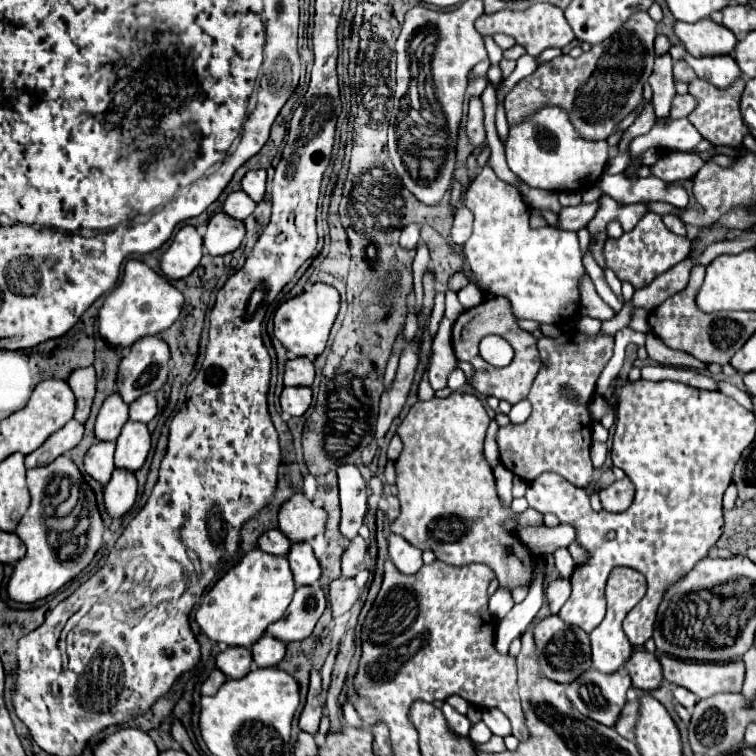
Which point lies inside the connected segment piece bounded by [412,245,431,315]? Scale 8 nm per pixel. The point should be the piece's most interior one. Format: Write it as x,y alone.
422,260

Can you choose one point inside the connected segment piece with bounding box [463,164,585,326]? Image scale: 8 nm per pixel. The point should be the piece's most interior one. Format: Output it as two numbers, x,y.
538,271

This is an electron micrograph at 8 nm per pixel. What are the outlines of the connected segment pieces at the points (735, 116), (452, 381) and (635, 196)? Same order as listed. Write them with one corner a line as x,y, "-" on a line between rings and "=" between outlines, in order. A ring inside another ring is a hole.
695,78
689,84
689,92
699,100
697,108
691,112
689,122
697,128
697,132
703,136
703,140
708,140
713,146
731,146
731,148
744,148
743,138
750,133
747,124
743,121
743,116
739,112
739,100
743,94
743,86
745,86
745,78
737,78
729,88
717,88
709,82
703,82
699,78
=
453,368
453,372
449,374
449,388
455,392
459,390
461,386
467,384
467,378
465,378
465,372
461,368
=
603,174
599,178
599,188
623,206
637,202
667,202
677,208
685,208
689,202
689,194
683,186
673,186
653,176
629,180
621,174
617,176

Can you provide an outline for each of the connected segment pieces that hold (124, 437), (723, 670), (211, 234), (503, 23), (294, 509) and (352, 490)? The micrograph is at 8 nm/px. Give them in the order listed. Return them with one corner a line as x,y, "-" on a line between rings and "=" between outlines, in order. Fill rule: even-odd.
127,422
115,442
115,468
137,472
151,450
151,436
145,424
=
657,654
657,658
667,682
683,686
699,698
709,698
719,692
741,692
745,678
743,660
683,662
667,654
=
221,212
209,220
207,232
203,236
203,246
209,256
225,256
239,248
243,236
245,236
243,222
=
535,4
527,10
515,12
515,10
499,10
495,14
483,14
477,22
477,32
479,34
487,34
493,36
497,32
505,32
509,36
513,36
517,40
517,44
521,44
527,54
531,56
539,56
545,48
563,48
573,40
573,32
563,16
563,10
553,6
553,4
=
293,494
279,510
279,530
293,542
309,542
325,532
327,512
315,508
305,494
=
343,464
337,470
341,500
341,534
349,540
357,536
367,514
367,484
355,464

